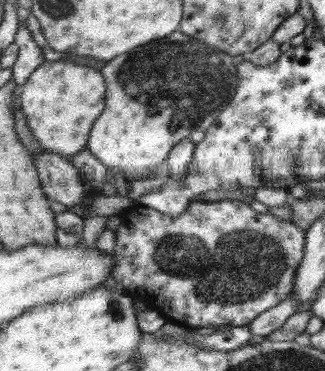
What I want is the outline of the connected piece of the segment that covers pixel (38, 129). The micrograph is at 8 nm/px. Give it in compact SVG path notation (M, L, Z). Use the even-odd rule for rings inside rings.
M62 59L45 61L21 86L20 106L32 134L46 150L64 157L74 156L87 148L90 128L102 116L102 108L106 108L104 88L104 78L94 68Z

